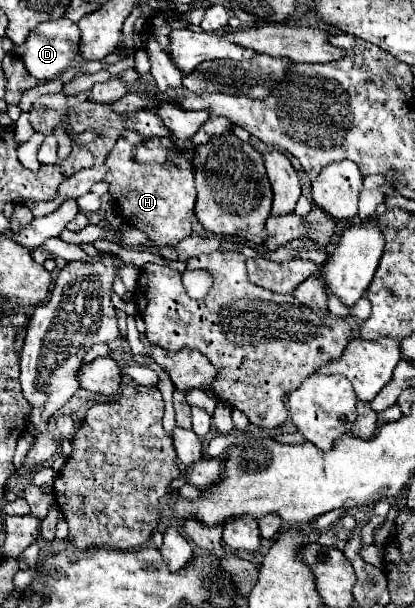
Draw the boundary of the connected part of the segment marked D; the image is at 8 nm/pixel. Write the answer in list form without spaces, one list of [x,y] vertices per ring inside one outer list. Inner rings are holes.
[[[62,17],[56,21],[46,21],[34,27],[30,35],[26,37],[26,43],[22,47],[16,47],[16,55],[22,59],[24,67],[34,75],[38,81],[50,81],[64,73],[64,69],[70,67],[72,59],[78,55],[78,43],[80,43],[80,29],[76,23],[70,23],[70,19]]]

